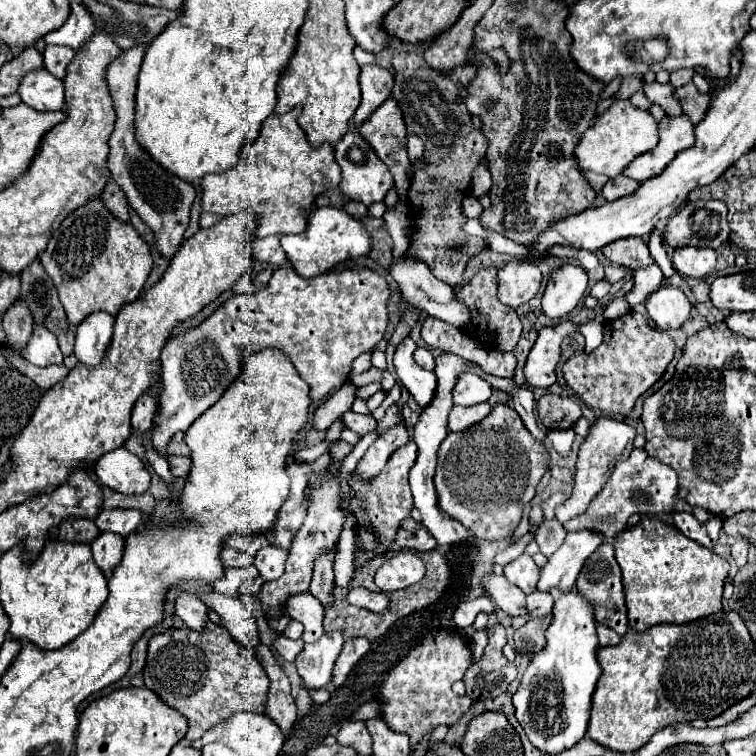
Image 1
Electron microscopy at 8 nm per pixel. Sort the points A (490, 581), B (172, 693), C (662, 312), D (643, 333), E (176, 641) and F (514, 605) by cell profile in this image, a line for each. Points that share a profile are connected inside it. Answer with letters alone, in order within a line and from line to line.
A F
B E
C
D

